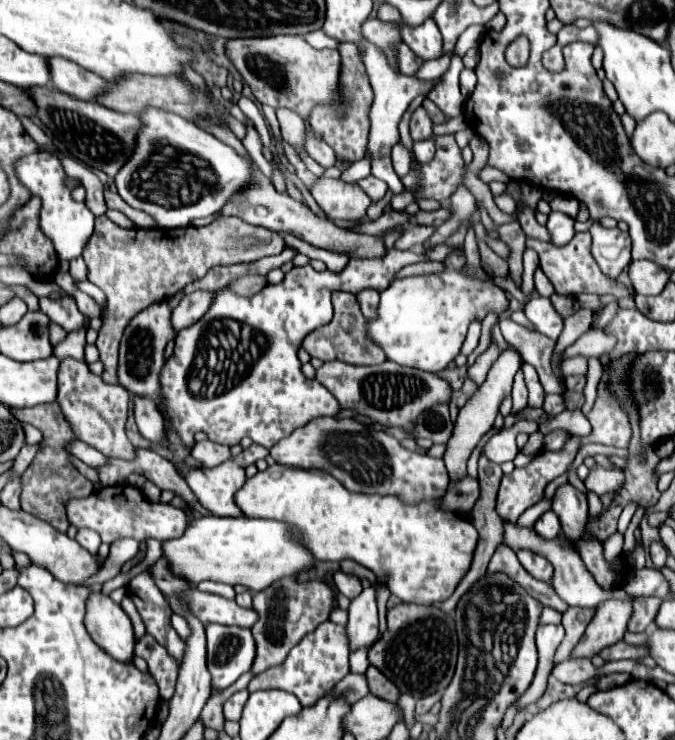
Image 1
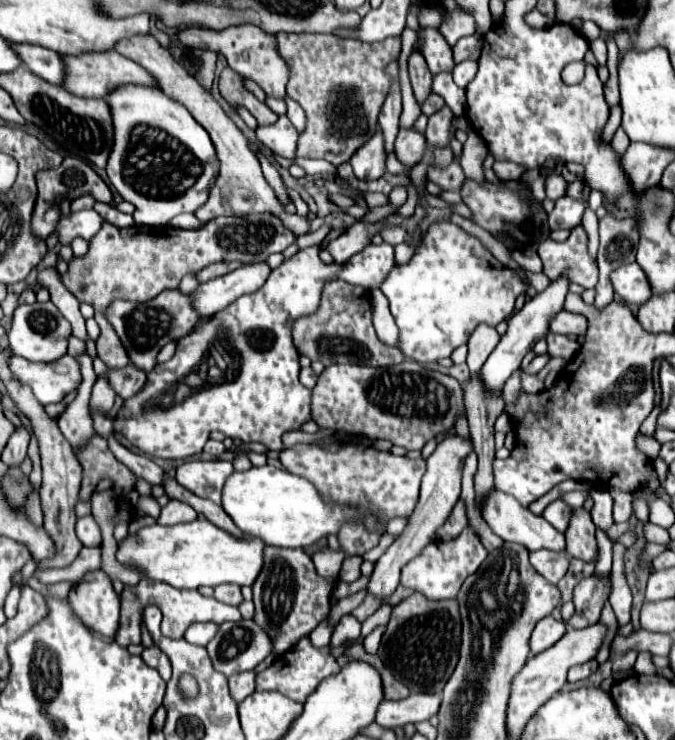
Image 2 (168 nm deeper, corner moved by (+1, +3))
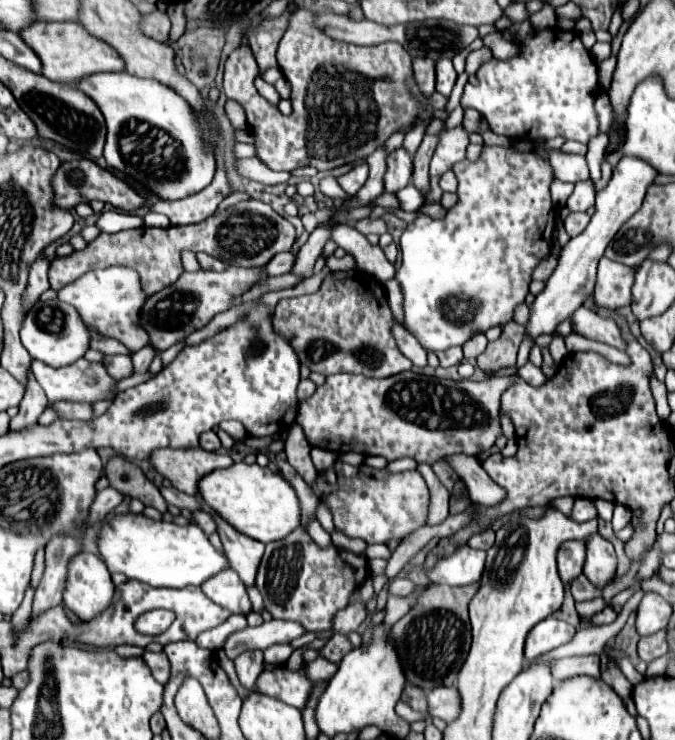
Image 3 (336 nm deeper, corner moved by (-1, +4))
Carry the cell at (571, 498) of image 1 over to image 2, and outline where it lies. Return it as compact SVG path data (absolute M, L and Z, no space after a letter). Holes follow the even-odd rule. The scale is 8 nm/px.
M579 507L571 511L569 529L565 531L567 539L567 553L571 557L593 561L597 557L597 541L595 541L595 523L587 509Z

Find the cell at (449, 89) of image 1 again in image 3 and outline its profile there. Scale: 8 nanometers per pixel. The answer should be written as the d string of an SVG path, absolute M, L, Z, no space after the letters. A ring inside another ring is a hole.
M425 136L413 158L413 184L427 198L429 192L429 160L437 146L437 136Z

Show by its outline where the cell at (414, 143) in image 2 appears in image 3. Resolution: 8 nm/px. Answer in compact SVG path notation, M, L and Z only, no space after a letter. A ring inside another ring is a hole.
M403 148L395 150L393 154L389 154L389 158L387 158L387 172L385 172L385 178L383 178L385 192L395 194L401 188L405 188L411 182L411 174L413 174L411 170L413 170L411 156Z

